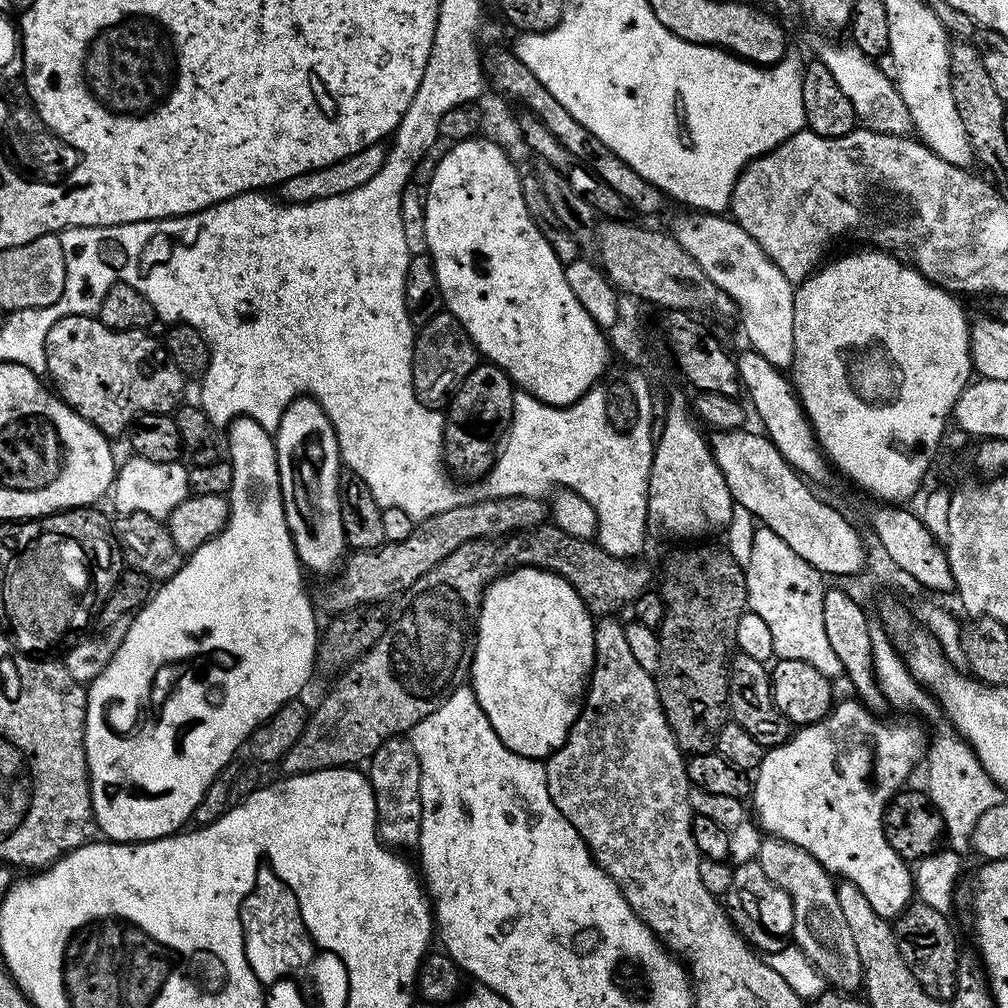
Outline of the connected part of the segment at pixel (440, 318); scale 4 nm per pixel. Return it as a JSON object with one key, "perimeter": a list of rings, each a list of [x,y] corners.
{"perimeter":[[[437,312],[434,318],[419,325],[412,342],[412,389],[418,402],[422,402],[422,406],[427,408],[443,409],[481,360],[482,357],[476,351],[470,334],[466,334],[462,322],[458,322],[452,312]]]}

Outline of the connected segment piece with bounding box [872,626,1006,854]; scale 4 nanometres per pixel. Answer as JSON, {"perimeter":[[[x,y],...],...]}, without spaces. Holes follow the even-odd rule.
{"perimeter":[[[878,626],[872,628],[873,666],[880,688],[884,692],[887,703],[893,708],[905,708],[913,717],[928,716],[926,723],[928,736],[928,788],[926,795],[933,806],[942,814],[946,844],[951,851],[967,853],[972,846],[974,826],[986,810],[1005,803],[1006,792],[999,784],[986,774],[982,762],[976,757],[975,750],[961,736],[952,721],[944,715],[943,708],[936,703],[935,696],[921,688],[916,679],[908,673],[908,665],[898,651],[897,645],[890,639],[889,633]],[[916,715],[916,716],[915,716]],[[932,731],[932,732],[931,732]]]}

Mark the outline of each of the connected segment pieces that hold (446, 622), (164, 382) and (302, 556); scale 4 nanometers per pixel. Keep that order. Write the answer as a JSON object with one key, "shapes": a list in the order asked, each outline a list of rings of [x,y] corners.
{"shapes":[[[[545,522],[531,532],[514,532],[510,536],[494,540],[471,540],[454,554],[442,558],[418,582],[400,593],[395,601],[396,609],[390,612],[390,619],[382,638],[366,655],[339,673],[336,685],[324,696],[324,701],[309,715],[302,738],[280,759],[278,768],[285,777],[299,776],[301,772],[321,772],[323,768],[337,766],[360,766],[372,759],[378,746],[401,734],[411,733],[412,727],[422,718],[434,714],[444,700],[454,694],[456,688],[465,687],[472,670],[472,655],[476,649],[476,623],[480,617],[480,603],[488,585],[514,568],[545,568],[556,572],[578,590],[582,602],[596,618],[608,618],[623,604],[631,605],[643,592],[649,591],[654,576],[636,558],[625,558],[600,547],[592,540],[579,540],[566,534],[551,522]]],[[[95,315],[58,318],[58,322],[54,322],[54,326],[50,326],[50,330],[46,334],[44,339],[44,367],[46,376],[52,379],[53,385],[51,384],[51,387],[64,403],[69,404],[74,411],[79,412],[80,416],[86,418],[86,422],[90,422],[95,426],[103,436],[109,438],[115,438],[115,436],[123,437],[137,416],[142,416],[145,412],[163,412],[168,414],[181,403],[180,395],[184,392],[186,377],[183,372],[178,370],[175,362],[168,357],[168,349],[164,347],[163,343],[159,339],[155,340],[154,337],[148,335],[152,334],[149,334],[147,331],[119,332],[113,328],[107,328]]],[[[298,396],[293,400],[282,414],[274,439],[284,513],[296,556],[309,573],[324,576],[320,578],[329,577],[341,567],[346,556],[338,502],[338,478],[342,471],[340,440],[322,406],[310,396]]]]}

